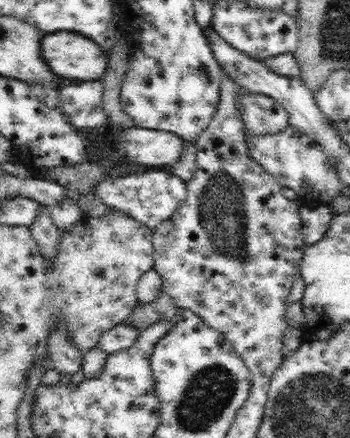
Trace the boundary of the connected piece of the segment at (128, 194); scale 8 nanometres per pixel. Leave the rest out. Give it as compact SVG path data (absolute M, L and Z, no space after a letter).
M153 169L127 176L109 175L94 186L93 192L108 207L131 215L154 232L164 220L171 218L179 203L186 197L186 184L175 173Z

